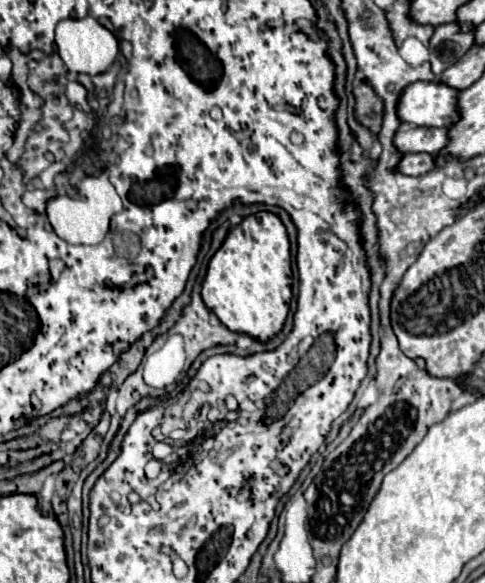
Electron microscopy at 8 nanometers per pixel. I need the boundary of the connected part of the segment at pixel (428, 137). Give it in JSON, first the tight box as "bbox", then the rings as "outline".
{"bbox":[394,124,450,154],"outline":[[[402,124],[394,136],[394,144],[400,152],[428,152],[438,154],[450,142],[446,128],[426,128],[426,126],[410,126]]]}

